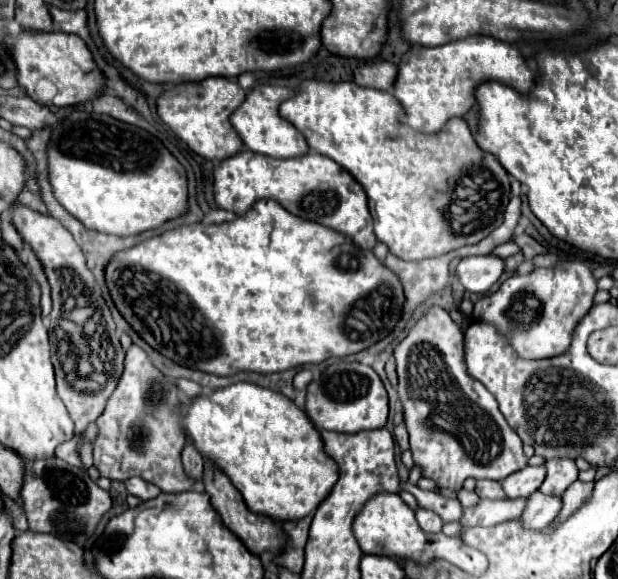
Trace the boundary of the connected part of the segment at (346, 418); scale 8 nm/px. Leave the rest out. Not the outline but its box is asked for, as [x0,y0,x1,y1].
[305,361,387,433]

